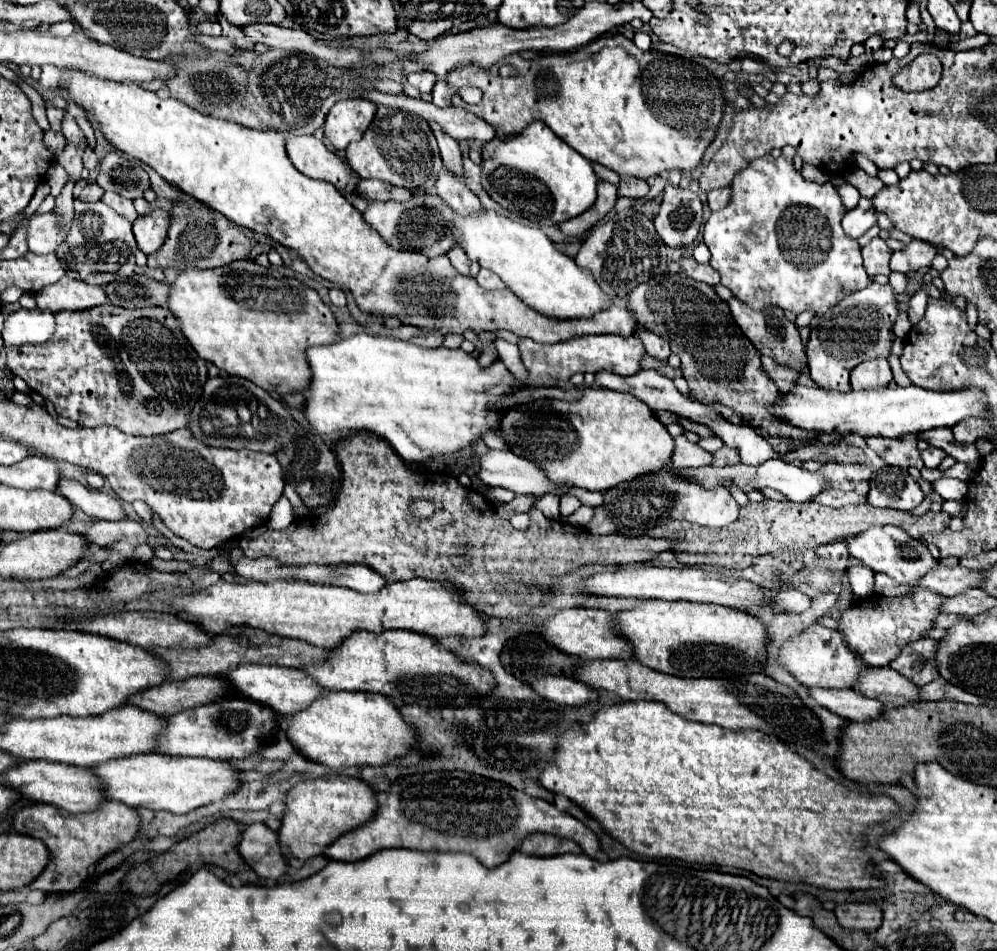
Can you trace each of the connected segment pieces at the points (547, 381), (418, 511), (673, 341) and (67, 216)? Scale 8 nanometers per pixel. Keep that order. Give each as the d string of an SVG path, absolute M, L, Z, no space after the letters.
M588 335L588 337L576 337L570 341L562 341L556 345L544 345L544 343L536 343L532 339L520 339L520 353L522 353L522 361L528 369L528 379L524 381L526 385L532 387L540 387L542 381L544 385L552 385L554 379L558 381L568 381L574 373L596 373L596 371L612 371L618 375L634 375L640 371L640 361L646 357L646 349L640 341L638 335L630 335L630 337L620 337L620 335Z
M420 499L420 501L414 501L412 503L412 507L410 507L410 511L414 513L414 517L416 519L430 519L430 513L434 513L435 507L433 503L430 503L430 501L424 501L424 499Z
M664 273L640 283L628 295L628 307L644 329L668 341L672 351L680 357L680 369L690 385L692 399L706 405L728 405L742 413L746 425L764 429L772 437L792 439L798 443L798 447L804 447L816 439L816 433L784 425L782 421L770 417L766 407L776 401L780 391L762 373L758 351L740 331L732 319L728 303L716 295L714 287L684 273Z
M70 179L62 193L56 197L54 211L36 215L30 221L28 227L28 247L36 255L48 255L54 253L56 247L66 239L70 225L72 225L72 215L74 215L74 181Z

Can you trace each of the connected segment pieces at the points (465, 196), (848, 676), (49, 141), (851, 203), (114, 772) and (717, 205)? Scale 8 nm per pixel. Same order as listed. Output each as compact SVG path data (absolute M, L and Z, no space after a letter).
M442 169L442 173L438 175L436 191L456 213L460 213L464 217L482 211L478 197L468 189L468 185L464 185L460 179L450 175L448 169Z
M820 623L808 627L802 635L786 641L778 653L778 661L786 667L800 683L808 687L824 687L824 689L852 689L860 673L870 669L854 649L848 647L844 635L836 629L822 627Z
M46 131L46 135L44 135L44 145L58 157L58 153L60 151L64 151L64 147L66 147L66 139L62 137L62 133L56 133L56 131Z
M845 182L843 185L837 187L837 189L847 210L851 210L856 207L861 195L855 187Z
M162 753L112 759L94 767L94 773L104 781L108 799L124 801L126 805L130 803L132 807L162 809L176 815L216 803L236 793L242 785L240 781L242 771L228 761L214 761L200 757L172 757Z
M724 187L724 189L714 189L708 193L708 205L712 211L718 211L722 209L724 205L730 203L730 197L732 197L732 189L730 187Z

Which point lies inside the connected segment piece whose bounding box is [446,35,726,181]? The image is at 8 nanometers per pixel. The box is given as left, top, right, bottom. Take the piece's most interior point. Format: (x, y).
(605, 106)

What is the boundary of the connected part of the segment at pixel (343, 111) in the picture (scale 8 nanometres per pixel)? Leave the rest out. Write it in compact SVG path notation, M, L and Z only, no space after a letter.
M340 99L326 115L324 135L338 151L344 151L352 141L362 139L374 113L376 103L368 99Z

